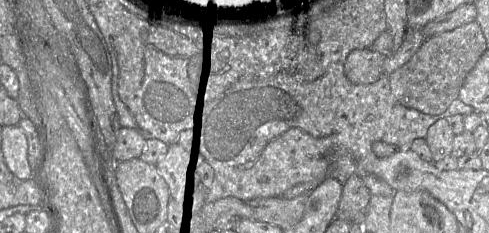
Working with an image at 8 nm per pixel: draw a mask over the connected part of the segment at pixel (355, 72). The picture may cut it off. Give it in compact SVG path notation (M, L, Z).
M372 48L353 51L345 61L345 75L353 84L372 84L384 75L386 57Z

